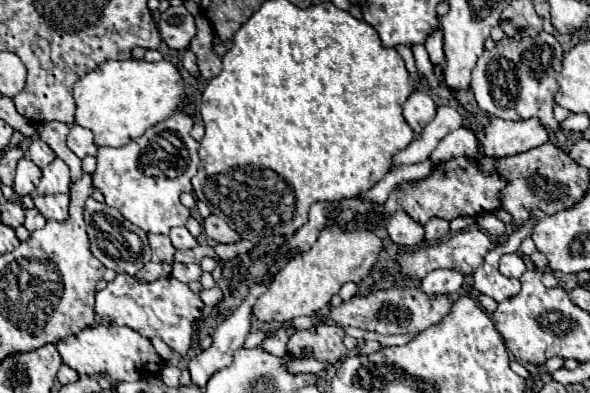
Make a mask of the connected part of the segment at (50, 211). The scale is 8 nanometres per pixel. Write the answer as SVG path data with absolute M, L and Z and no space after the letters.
M58 193L58 195L34 197L34 205L46 219L54 219L54 221L64 223L68 219L70 195L68 193Z

